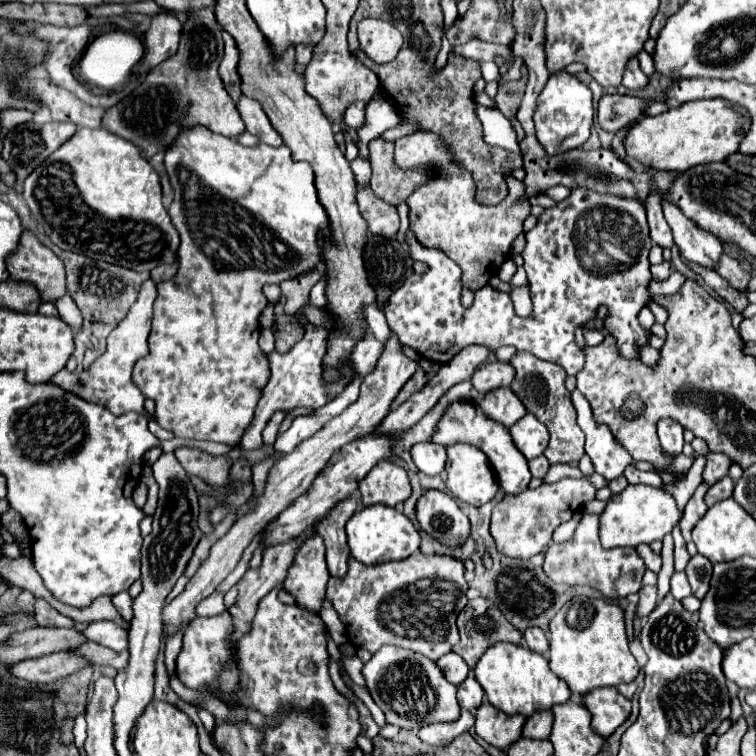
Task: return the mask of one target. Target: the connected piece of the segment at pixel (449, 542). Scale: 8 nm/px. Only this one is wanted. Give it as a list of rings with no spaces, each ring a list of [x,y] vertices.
[[[424,492],[416,504],[420,528],[448,548],[462,546],[470,532],[470,520],[458,508],[456,500],[444,492]]]

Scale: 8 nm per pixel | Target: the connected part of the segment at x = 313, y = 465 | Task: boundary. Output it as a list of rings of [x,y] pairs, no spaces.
[[[392,334],[392,340],[388,340],[382,348],[380,360],[374,368],[372,374],[364,376],[364,382],[360,386],[360,396],[354,404],[350,404],[342,414],[338,414],[336,418],[332,418],[320,432],[316,432],[312,438],[304,440],[302,444],[296,446],[294,452],[284,454],[278,462],[272,464],[272,468],[268,470],[268,478],[264,484],[262,494],[254,494],[250,496],[250,504],[252,510],[238,516],[236,522],[232,524],[232,528],[228,530],[228,534],[224,538],[220,538],[212,548],[210,548],[210,556],[200,564],[198,572],[190,578],[190,582],[186,584],[184,592],[178,594],[170,604],[164,606],[162,618],[168,626],[168,634],[176,632],[176,628],[180,624],[190,624],[196,618],[196,604],[200,600],[204,600],[206,596],[210,596],[216,586],[236,568],[236,564],[242,558],[242,552],[248,548],[248,544],[254,540],[254,536],[272,520],[276,518],[296,496],[300,496],[300,492],[306,492],[312,484],[312,480],[316,478],[316,474],[328,464],[328,458],[332,456],[332,452],[336,452],[338,448],[342,448],[344,444],[364,436],[366,432],[374,432],[376,426],[384,420],[384,416],[390,412],[390,404],[396,398],[396,394],[400,392],[400,388],[410,380],[410,376],[416,372],[418,362],[408,358],[402,352],[402,344],[400,340],[396,340],[396,336]]]

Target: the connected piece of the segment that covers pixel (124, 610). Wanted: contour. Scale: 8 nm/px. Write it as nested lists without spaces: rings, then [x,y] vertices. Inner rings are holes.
[[[118,592],[118,594],[112,594],[112,604],[114,608],[124,616],[124,620],[132,620],[132,598],[128,596],[128,592]]]

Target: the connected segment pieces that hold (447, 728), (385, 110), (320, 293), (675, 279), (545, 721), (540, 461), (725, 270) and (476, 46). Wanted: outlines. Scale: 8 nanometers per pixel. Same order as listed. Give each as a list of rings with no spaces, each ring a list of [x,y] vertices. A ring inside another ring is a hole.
[[[462,710],[462,716],[450,724],[430,724],[420,728],[418,736],[420,740],[424,740],[426,744],[432,744],[436,748],[444,748],[448,746],[456,736],[460,736],[462,732],[468,732],[474,726],[474,716],[468,710]]]
[[[372,98],[366,104],[366,124],[358,130],[358,152],[360,156],[368,158],[368,142],[380,136],[384,130],[394,128],[402,122],[400,112],[396,112],[396,106],[386,98]]]
[[[326,276],[324,278],[320,278],[320,282],[312,288],[312,292],[310,292],[310,304],[312,306],[324,306],[328,300],[326,300],[326,284],[328,284],[328,280],[326,280]]]
[[[672,272],[670,274],[670,278],[666,278],[664,282],[650,282],[650,292],[656,296],[656,294],[674,294],[674,292],[678,292],[680,288],[682,288],[682,284],[684,284],[684,280],[686,280],[686,276],[682,276],[680,272]]]
[[[546,710],[546,712],[536,712],[534,716],[530,716],[524,724],[524,730],[522,730],[522,736],[524,738],[548,738],[550,732],[552,732],[552,712]]]
[[[538,456],[538,458],[530,460],[528,464],[530,464],[532,476],[536,476],[536,478],[544,478],[548,474],[548,470],[550,470],[550,462],[546,460],[546,456]]]
[[[720,256],[720,262],[716,266],[716,272],[736,290],[740,292],[748,292],[748,282],[752,280],[752,272],[744,270],[734,258],[730,256]]]
[[[470,40],[468,44],[462,44],[460,48],[454,46],[452,52],[460,56],[468,56],[472,60],[494,60],[496,54],[500,54],[502,58],[508,58],[510,48],[504,44],[488,44],[482,40]]]

